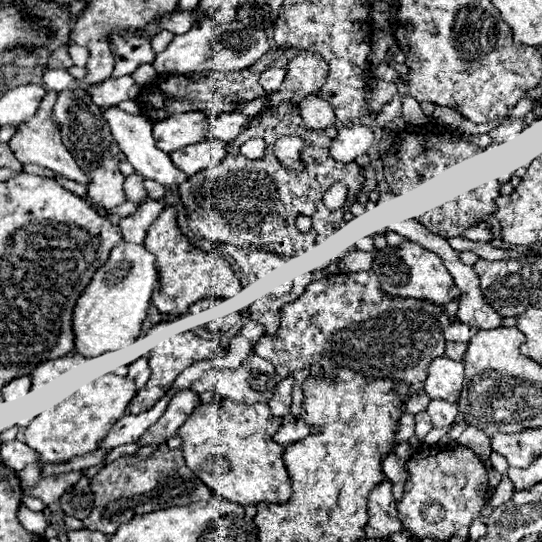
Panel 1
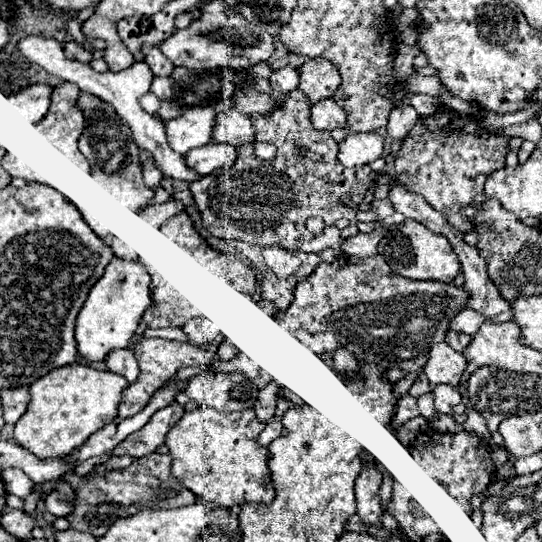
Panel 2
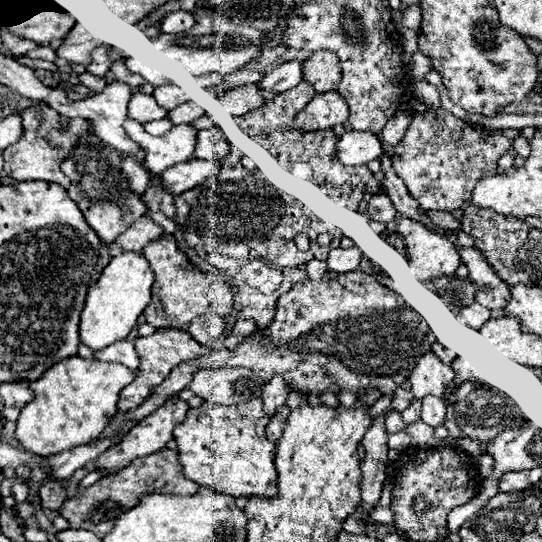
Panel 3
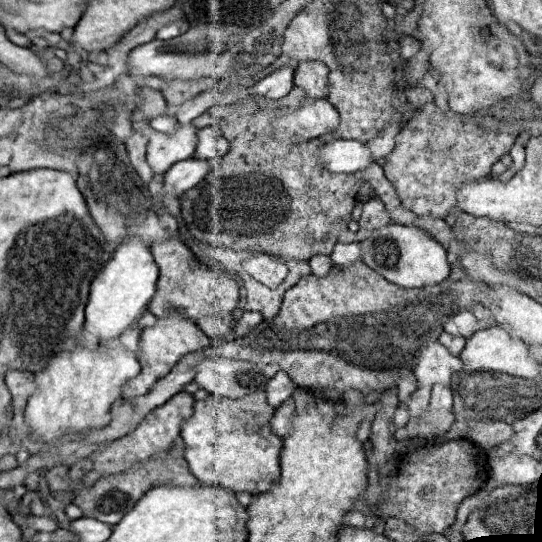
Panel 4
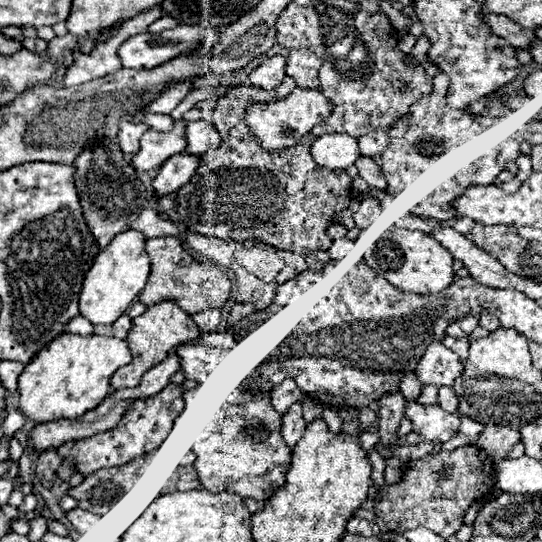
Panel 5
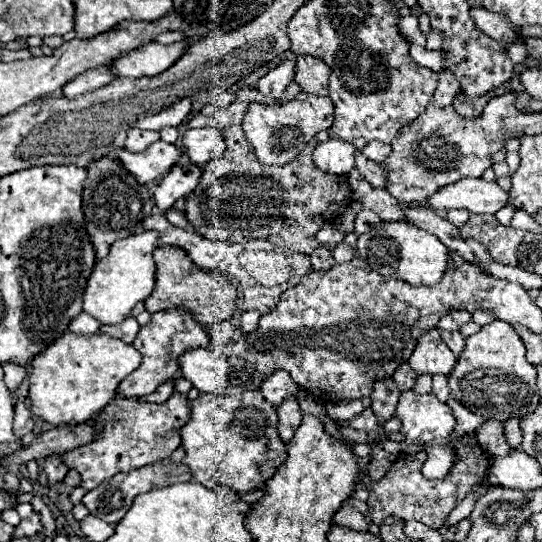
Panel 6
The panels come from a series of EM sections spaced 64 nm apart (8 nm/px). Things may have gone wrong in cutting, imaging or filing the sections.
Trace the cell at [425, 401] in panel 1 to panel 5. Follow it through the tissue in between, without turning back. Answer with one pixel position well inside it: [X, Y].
[410, 386]

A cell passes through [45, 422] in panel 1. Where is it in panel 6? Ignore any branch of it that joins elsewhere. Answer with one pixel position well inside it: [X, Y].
[72, 380]

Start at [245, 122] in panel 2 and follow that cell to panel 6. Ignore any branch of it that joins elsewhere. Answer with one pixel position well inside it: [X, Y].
[202, 145]

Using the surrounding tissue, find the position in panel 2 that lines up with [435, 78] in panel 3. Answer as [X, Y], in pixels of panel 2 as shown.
[443, 70]

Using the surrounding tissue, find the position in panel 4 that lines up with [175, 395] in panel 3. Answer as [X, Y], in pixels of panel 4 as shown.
[182, 388]

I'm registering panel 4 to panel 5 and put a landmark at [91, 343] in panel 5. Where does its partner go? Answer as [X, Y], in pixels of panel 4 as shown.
[98, 350]

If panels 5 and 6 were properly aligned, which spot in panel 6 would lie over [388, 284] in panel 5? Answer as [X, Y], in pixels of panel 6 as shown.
[384, 280]

